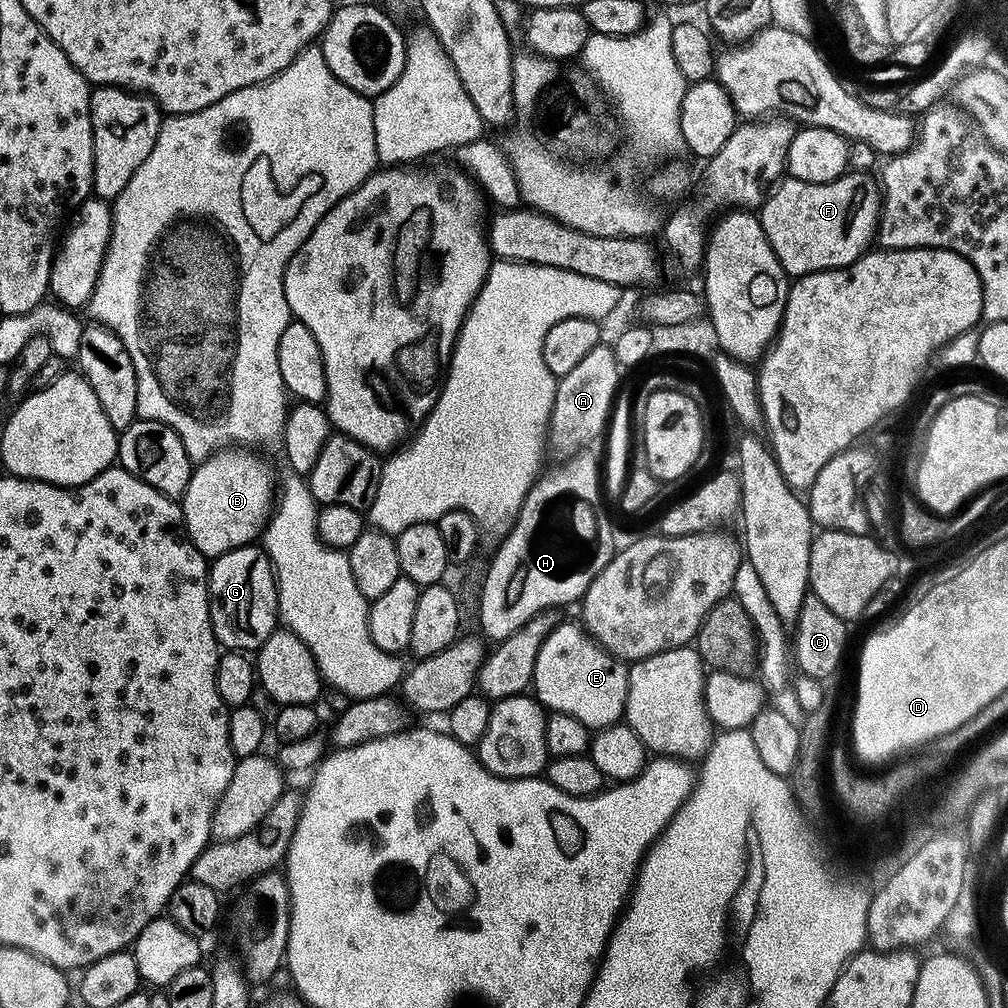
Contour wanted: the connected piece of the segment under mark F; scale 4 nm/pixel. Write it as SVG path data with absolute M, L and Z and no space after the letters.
M847 171L837 180L825 184L811 184L801 180L784 178L769 191L767 200L759 209L760 225L789 277L799 278L811 272L850 266L873 247L876 228L880 225L882 189L875 175L866 172Z

